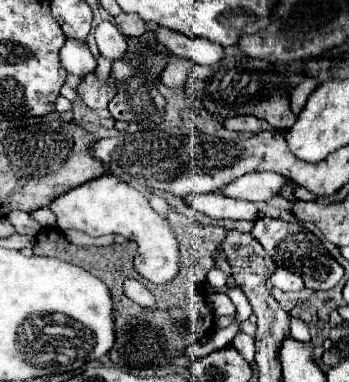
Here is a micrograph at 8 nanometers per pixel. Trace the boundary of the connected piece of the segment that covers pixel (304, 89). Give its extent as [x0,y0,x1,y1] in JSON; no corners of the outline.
[290,78,317,115]

